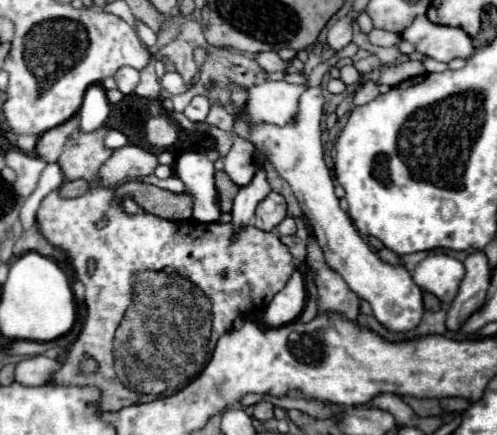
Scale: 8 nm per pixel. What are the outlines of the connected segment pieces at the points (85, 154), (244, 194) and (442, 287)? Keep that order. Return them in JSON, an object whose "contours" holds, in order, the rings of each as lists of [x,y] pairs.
{"contours":[[[[105,127],[93,133],[77,131],[75,135],[71,135],[65,151],[59,157],[59,165],[65,173],[65,181],[73,181],[79,177],[97,179],[99,167],[111,155],[111,151],[103,147],[103,137],[105,137]]],[[[259,169],[253,177],[253,181],[247,187],[241,187],[235,201],[233,201],[233,219],[231,225],[235,231],[241,231],[243,227],[247,227],[255,215],[255,207],[261,199],[265,199],[269,195],[269,183],[267,183],[267,175],[265,169]]],[[[437,253],[437,255],[425,257],[411,275],[413,275],[413,281],[423,291],[433,293],[445,305],[449,305],[457,295],[459,281],[463,279],[465,269],[463,269],[463,263],[459,263],[455,257]]]]}

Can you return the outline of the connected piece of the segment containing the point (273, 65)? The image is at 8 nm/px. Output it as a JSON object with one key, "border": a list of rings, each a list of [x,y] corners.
{"border":[[[275,51],[259,53],[259,55],[257,55],[257,63],[259,63],[267,73],[273,73],[273,71],[285,73],[285,71],[287,71],[287,63],[285,63]]]}

